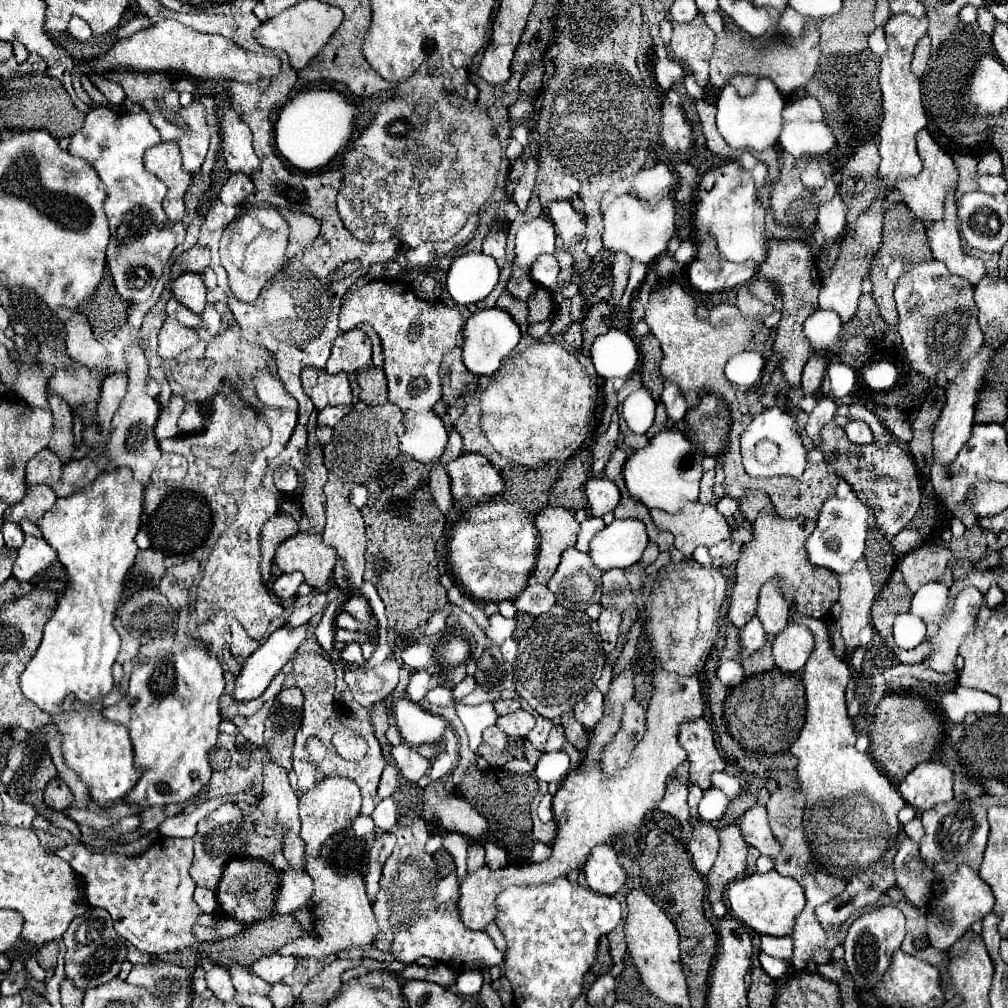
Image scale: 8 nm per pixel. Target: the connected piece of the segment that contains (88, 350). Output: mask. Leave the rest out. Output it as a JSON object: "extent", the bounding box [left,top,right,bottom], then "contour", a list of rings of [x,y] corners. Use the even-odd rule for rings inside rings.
{"extent":[66,312,106,372],"contour":[[[76,312],[70,320],[66,320],[66,348],[70,358],[76,362],[90,368],[98,366],[102,372],[106,372],[106,358],[102,348],[98,348],[98,342],[84,314]]]}

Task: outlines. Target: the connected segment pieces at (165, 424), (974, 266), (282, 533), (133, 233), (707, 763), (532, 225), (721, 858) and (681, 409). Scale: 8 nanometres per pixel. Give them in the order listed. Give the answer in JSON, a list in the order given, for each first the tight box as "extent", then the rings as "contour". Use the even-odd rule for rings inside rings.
[{"extent":[154,396,186,440],"contour":[[[172,396],[168,408],[160,410],[160,416],[158,416],[158,422],[156,422],[156,428],[154,428],[156,440],[164,440],[164,438],[174,438],[174,436],[178,436],[176,422],[178,422],[184,406],[186,406],[184,398]]]},{"extent":[928,190,986,284],"contour":[[[950,190],[944,200],[944,218],[934,222],[928,230],[928,244],[934,254],[934,260],[946,264],[950,274],[966,278],[970,284],[978,284],[978,280],[986,274],[984,262],[978,258],[968,256],[960,244],[960,232],[956,222],[956,206],[954,206],[954,192]]]},{"extent":[260,514,298,584],"contour":[[[276,514],[264,524],[262,534],[260,534],[260,554],[262,554],[260,572],[262,572],[264,584],[268,584],[268,580],[272,576],[272,560],[276,556],[278,544],[288,540],[296,532],[298,532],[298,524],[286,514]]]},{"extent":[68,106,184,302],"contour":[[[96,106],[86,116],[84,126],[70,138],[68,152],[84,158],[106,186],[104,212],[110,222],[112,240],[106,250],[108,268],[112,272],[118,294],[128,302],[150,298],[156,282],[162,276],[164,264],[178,244],[184,242],[184,226],[170,224],[162,210],[166,184],[144,170],[144,152],[160,142],[158,130],[150,124],[146,112],[118,114],[112,108]]]},{"extent":[678,718,726,788],"contour":[[[704,718],[688,720],[680,726],[678,734],[680,746],[688,752],[690,762],[690,782],[704,788],[712,786],[712,774],[724,772],[726,762],[716,750],[714,734]]]},{"extent":[514,216,554,280],"contour":[[[538,216],[516,232],[516,248],[514,248],[514,272],[516,280],[522,270],[530,270],[534,260],[540,254],[554,254],[554,224],[548,216]]]},{"extent":[708,824,748,902],"contour":[[[726,824],[720,828],[720,854],[714,862],[714,868],[708,874],[708,898],[710,902],[722,900],[726,888],[732,880],[744,878],[746,870],[746,852],[748,846],[736,824]]]},{"extent":[662,382,688,422],"contour":[[[666,382],[664,384],[662,402],[664,402],[666,410],[668,410],[668,418],[674,420],[674,422],[682,420],[686,416],[686,412],[688,412],[688,404],[686,404],[680,388],[674,382]]]}]

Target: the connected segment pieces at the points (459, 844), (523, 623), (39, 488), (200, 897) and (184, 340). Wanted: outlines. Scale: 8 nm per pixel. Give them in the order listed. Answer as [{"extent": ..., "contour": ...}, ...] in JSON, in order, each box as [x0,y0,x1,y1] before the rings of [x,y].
[{"extent":[442,832,468,876],"contour":[[[446,832],[442,836],[442,848],[454,858],[456,872],[466,876],[466,848],[468,848],[468,840],[462,834]]]},{"extent":[514,612,536,642],"contour":[[[522,612],[516,614],[516,630],[514,630],[514,640],[516,642],[520,642],[524,638],[526,630],[534,624],[534,620],[536,620],[534,616],[528,616],[528,614],[522,614]]]},{"extent":[4,484,56,522],"contour":[[[42,484],[28,486],[26,496],[4,512],[4,520],[20,522],[22,518],[30,518],[36,522],[44,512],[48,512],[50,506],[54,506],[54,502],[56,502],[56,496],[50,486],[42,486]]]},{"extent":[194,886,216,914],"contour":[[[202,886],[196,888],[196,892],[194,892],[194,902],[200,906],[200,912],[202,912],[202,914],[212,914],[214,908],[216,908],[214,892],[210,892],[208,888],[202,888]]]},{"extent":[158,318,198,360],"contour":[[[166,318],[160,328],[160,336],[158,336],[158,354],[164,360],[176,358],[180,352],[184,352],[188,346],[192,346],[196,342],[198,342],[196,330],[182,326],[174,318]]]}]

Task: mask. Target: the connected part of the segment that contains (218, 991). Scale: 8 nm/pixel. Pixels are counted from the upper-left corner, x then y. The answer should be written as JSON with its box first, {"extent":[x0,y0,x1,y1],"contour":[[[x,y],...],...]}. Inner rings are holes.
{"extent":[206,966,234,1002],"contour":[[[214,966],[210,972],[206,972],[206,984],[222,1002],[230,1002],[234,998],[234,986],[226,968]]]}

